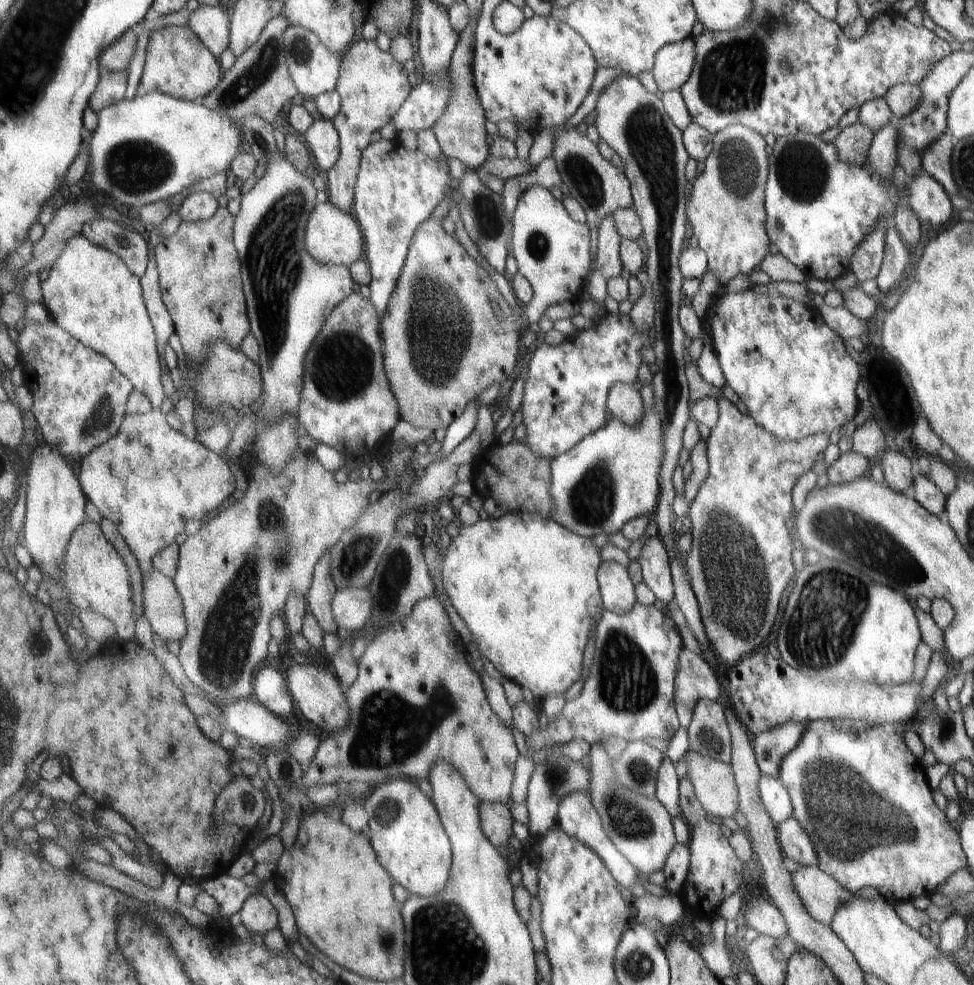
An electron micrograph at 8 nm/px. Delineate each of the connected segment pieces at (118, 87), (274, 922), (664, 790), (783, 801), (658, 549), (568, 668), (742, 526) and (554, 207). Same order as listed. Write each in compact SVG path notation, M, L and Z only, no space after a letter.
M102 66L101 82L93 95L90 108L99 113L106 106L111 106L127 96L129 72L111 72L109 68Z
M258 891L245 901L240 916L244 926L255 938L280 926L275 904Z
M669 756L663 758L656 785L656 799L666 806L671 817L681 819L680 784L675 764Z
M760 774L757 790L759 790L759 798L761 798L765 813L774 825L781 824L783 820L792 817L791 800L778 778Z
M659 536L649 537L640 548L637 558L642 566L644 583L664 604L676 597L672 566L666 546Z
M511 511L510 513L502 514L498 519L493 519L489 516L488 519L479 519L472 525L459 524L459 528L458 535L450 539L442 575L449 598L459 616L462 616L465 624L469 627L477 648L503 677L516 682L523 688L528 688L539 700L551 695L556 696L557 694L565 696L567 690L581 678L585 646L589 644L591 630L598 628L599 621L597 620L601 620L602 612L605 609L598 579L598 570L602 566L601 560L603 560L601 558L601 548L595 547L595 542L591 538L581 536L570 528L559 524L555 519L547 519L538 512Z
M721 398L719 401L716 400L716 403L718 404L718 419L715 426L709 431L709 435L704 440L708 473L699 485L697 494L690 504L689 516L692 523L692 546L687 552L685 567L688 569L691 586L698 598L700 621L703 625L708 644L711 650L713 650L713 653L719 658L719 662L721 662L723 666L729 668L733 667L734 664L739 664L739 660L749 655L755 648L759 648L759 644L765 640L765 636L767 636L769 630L771 630L771 624L773 624L773 620L775 620L775 612L779 610L781 594L785 592L787 582L789 582L789 578L793 576L793 566L791 566L791 550L793 550L793 548L791 548L789 532L787 532L787 528L785 528L785 520L791 516L791 488L793 488L793 484L801 474L809 468L812 468L813 463L817 460L817 456L825 450L829 442L828 433L807 435L800 439L779 438L757 424L747 413L742 414L737 407L726 398Z
M539 185L525 189L519 197L513 213L514 232L512 235L512 253L516 256L519 272L523 273L534 288L534 297L531 304L525 308L524 320L535 327L541 314L555 306L568 302L581 303L585 295L589 274L591 272L591 234L589 224L581 224L567 212L563 201L557 200L551 190Z

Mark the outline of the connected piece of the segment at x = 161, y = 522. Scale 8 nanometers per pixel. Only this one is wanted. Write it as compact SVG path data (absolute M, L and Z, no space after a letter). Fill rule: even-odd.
M154 409L140 415L127 415L118 435L95 448L81 464L79 482L83 492L101 516L117 526L137 559L143 580L155 570L155 556L175 544L177 536L185 532L189 520L204 522L209 512L219 511L230 497L237 495L235 476L225 459L199 439L191 440L175 430L166 419L166 414Z

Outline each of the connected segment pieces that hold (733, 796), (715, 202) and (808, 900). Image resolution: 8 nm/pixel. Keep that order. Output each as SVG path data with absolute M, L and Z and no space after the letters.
M689 747L685 754L686 779L694 788L703 812L721 821L737 811L737 790L730 767L699 756Z
M733 123L730 126L723 127L721 131L716 132L712 136L712 151L702 160L703 170L698 176L695 176L692 180L692 189L690 191L690 197L688 198L688 219L693 228L693 234L696 236L699 248L705 253L706 267L709 271L713 272L719 280L721 286L725 286L725 283L733 276L737 274L749 274L754 268L759 268L763 262L763 257L768 254L767 244L769 244L766 232L765 232L765 213L764 213L764 184L766 181L766 174L768 173L768 155L765 153L765 141L761 138L758 132L753 129L747 128L743 125Z
M797 868L790 874L793 880L793 890L797 892L801 905L812 920L823 925L829 925L837 904L849 900L851 893L841 888L831 876L818 868Z

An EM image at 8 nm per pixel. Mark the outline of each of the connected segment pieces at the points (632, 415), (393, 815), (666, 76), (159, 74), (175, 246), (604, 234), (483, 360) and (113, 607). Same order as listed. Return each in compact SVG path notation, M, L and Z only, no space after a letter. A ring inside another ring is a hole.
M618 382L610 388L608 408L611 414L618 416L628 425L636 425L645 415L645 397L641 390L635 390L632 384Z
M399 777L374 786L363 805L370 818L370 842L395 882L420 897L443 892L450 882L453 848L434 801L419 790L414 780Z
M694 38L668 44L658 52L652 73L663 92L680 89L690 79L698 56Z
M171 25L151 35L147 52L146 65L138 94L148 95L161 91L180 99L197 102L209 96L221 82L219 58L207 48L206 44L189 26Z
M221 207L212 219L194 223L183 220L172 236L161 238L153 249L162 297L182 344L192 396L200 406L200 409L195 410L195 422L200 427L213 426L212 408L199 402L202 400L200 379L204 374L204 363L212 354L212 347L225 342L239 351L242 342L252 332L242 279L241 256L234 243L235 223L236 217L229 208Z
M606 216L598 230L595 263L596 268L601 270L607 281L623 274L624 264L620 253L623 239L614 216Z
M435 215L421 223L415 232L396 291L380 323L386 375L398 400L402 421L432 431L445 430L463 416L467 405L477 400L483 390L491 384L503 384L513 376L521 356L519 349L523 348L513 310L503 298L495 278L465 250L455 233L445 232L443 218ZM493 302L499 304L499 315L504 315L502 320L497 318Z
M86 521L82 523L71 536L67 554L65 554L65 592L62 594L72 607L83 611L93 611L107 616L116 626L118 637L124 641L137 638L136 600L134 599L134 584L131 584L131 574L121 554L107 540L100 524Z

